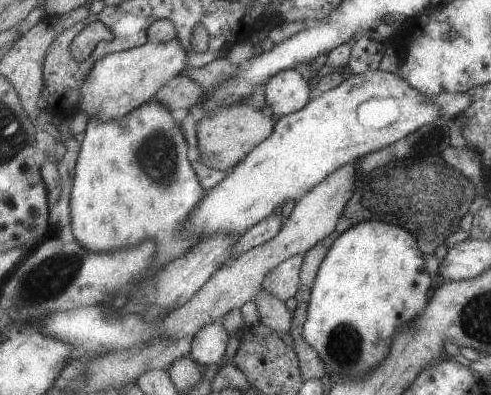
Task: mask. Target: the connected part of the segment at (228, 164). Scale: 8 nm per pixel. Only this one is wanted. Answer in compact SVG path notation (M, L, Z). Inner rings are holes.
M243 103L221 106L212 112L203 114L197 126L199 160L216 170L231 171L259 144L271 137L278 119L269 111L261 111Z

